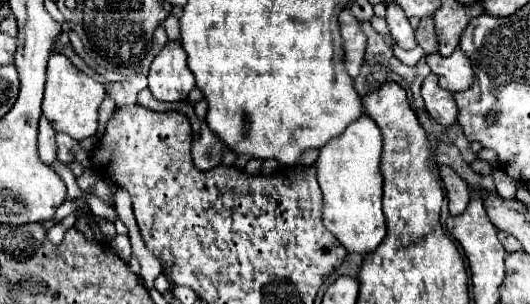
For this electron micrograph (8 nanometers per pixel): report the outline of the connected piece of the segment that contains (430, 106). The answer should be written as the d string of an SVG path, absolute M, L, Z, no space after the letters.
M436 74L426 76L426 80L422 84L422 98L424 98L430 118L434 118L438 124L450 126L456 122L458 108L456 108L454 96L452 96L452 92L446 92L444 88L440 88Z

